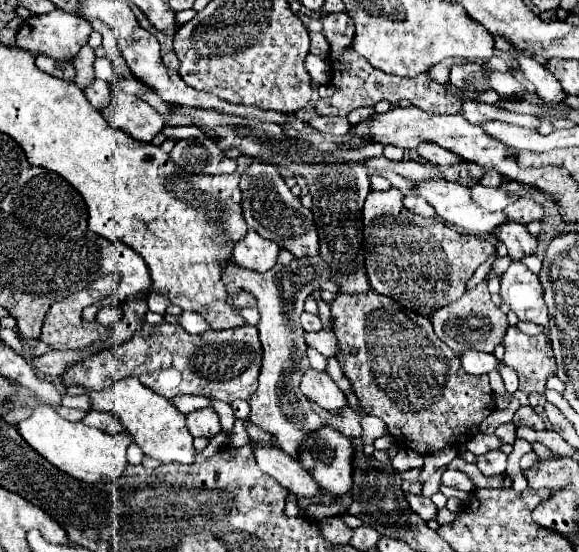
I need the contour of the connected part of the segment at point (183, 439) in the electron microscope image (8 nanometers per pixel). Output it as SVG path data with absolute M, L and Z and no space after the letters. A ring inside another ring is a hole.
M136 377L120 379L108 389L102 391L90 391L90 405L96 411L108 411L118 417L118 421L126 427L126 431L134 437L134 443L150 457L158 459L160 463L192 463L194 461L194 445L192 435L188 433L184 425L184 415L170 405L168 399L160 397L158 393L152 393L152 389L140 385Z

